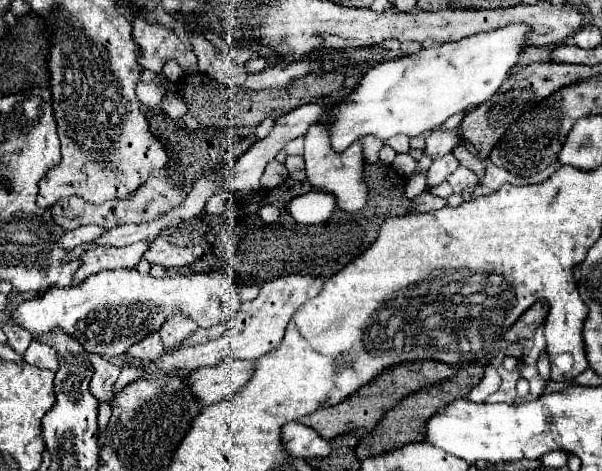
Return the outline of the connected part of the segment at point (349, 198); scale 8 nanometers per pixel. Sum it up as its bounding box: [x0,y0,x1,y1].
[304,124,368,212]

